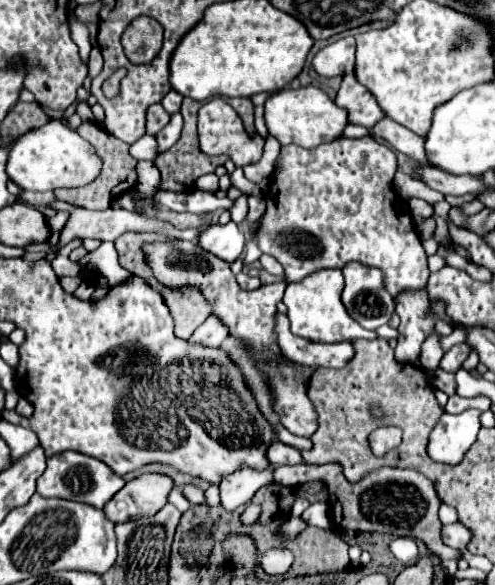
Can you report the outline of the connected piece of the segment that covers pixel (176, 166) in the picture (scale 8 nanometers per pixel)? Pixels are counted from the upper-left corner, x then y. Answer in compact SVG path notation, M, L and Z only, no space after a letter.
M183 99L183 105L181 105L181 115L185 119L185 125L183 125L183 133L179 137L179 141L165 153L157 155L155 163L161 171L161 189L169 189L169 191L187 191L193 187L195 179L205 175L205 173L213 173L217 165L221 165L227 157L209 157L205 153L199 151L199 141L197 141L197 111L203 103L193 101L193 99Z

